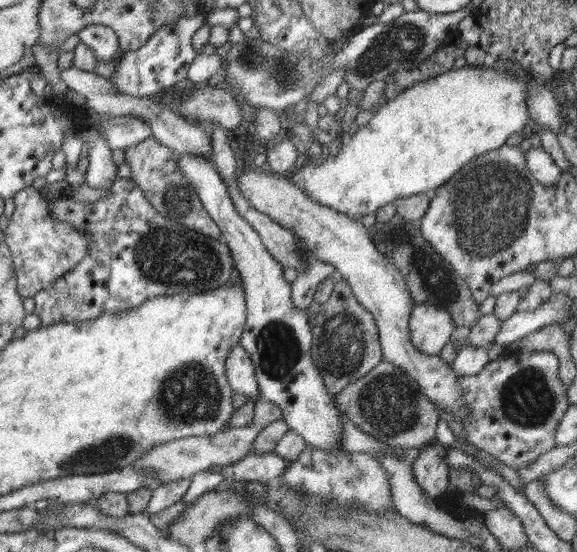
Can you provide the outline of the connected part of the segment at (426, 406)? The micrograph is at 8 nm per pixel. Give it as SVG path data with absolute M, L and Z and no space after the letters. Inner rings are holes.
M384 359L364 377L333 394L332 398L339 411L343 411L356 427L380 443L400 448L421 447L436 438L439 413L435 405L428 401L412 377Z

